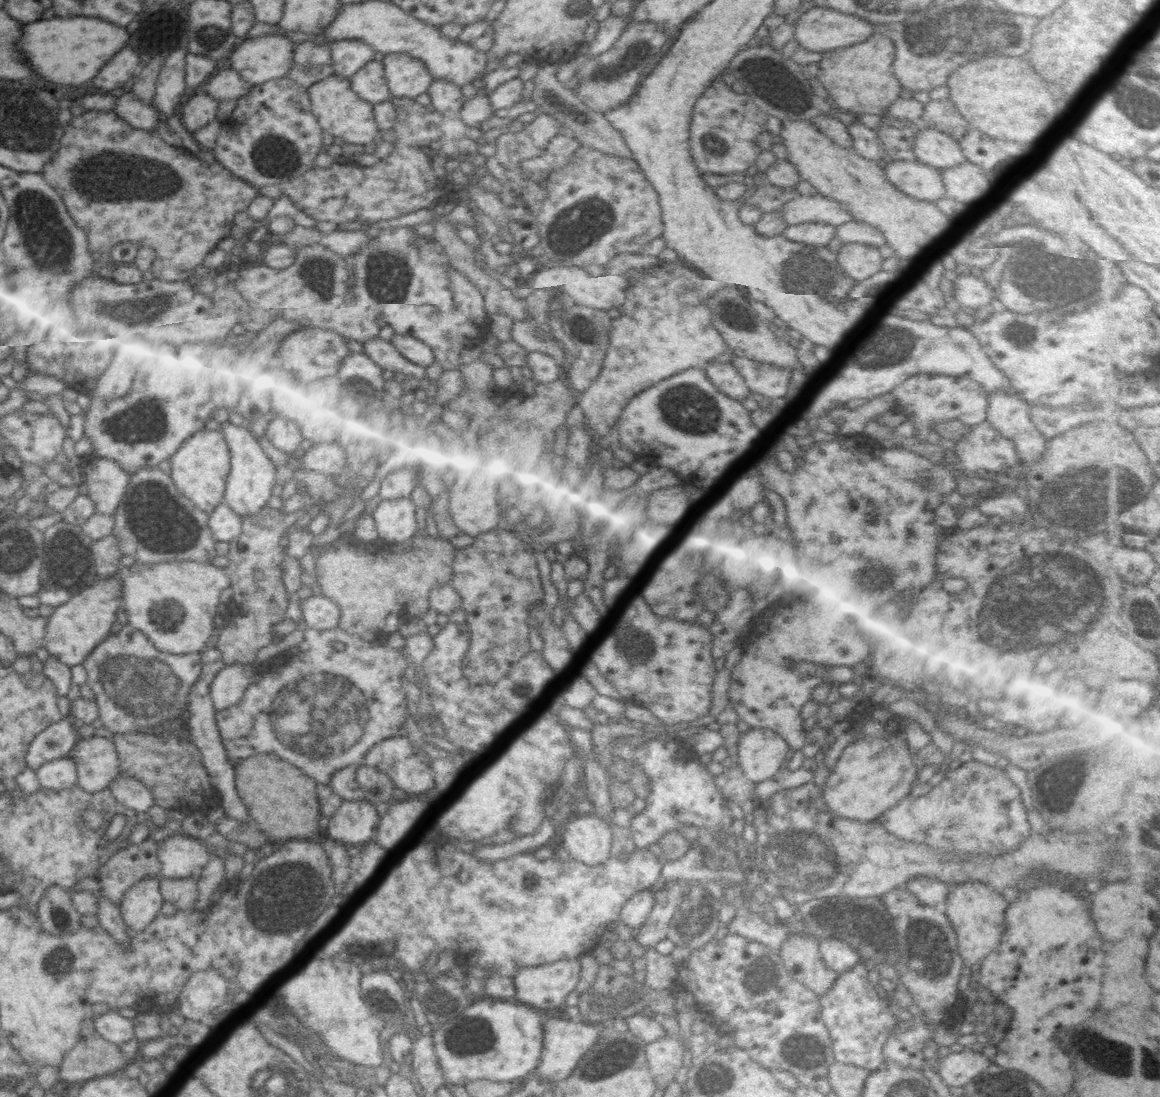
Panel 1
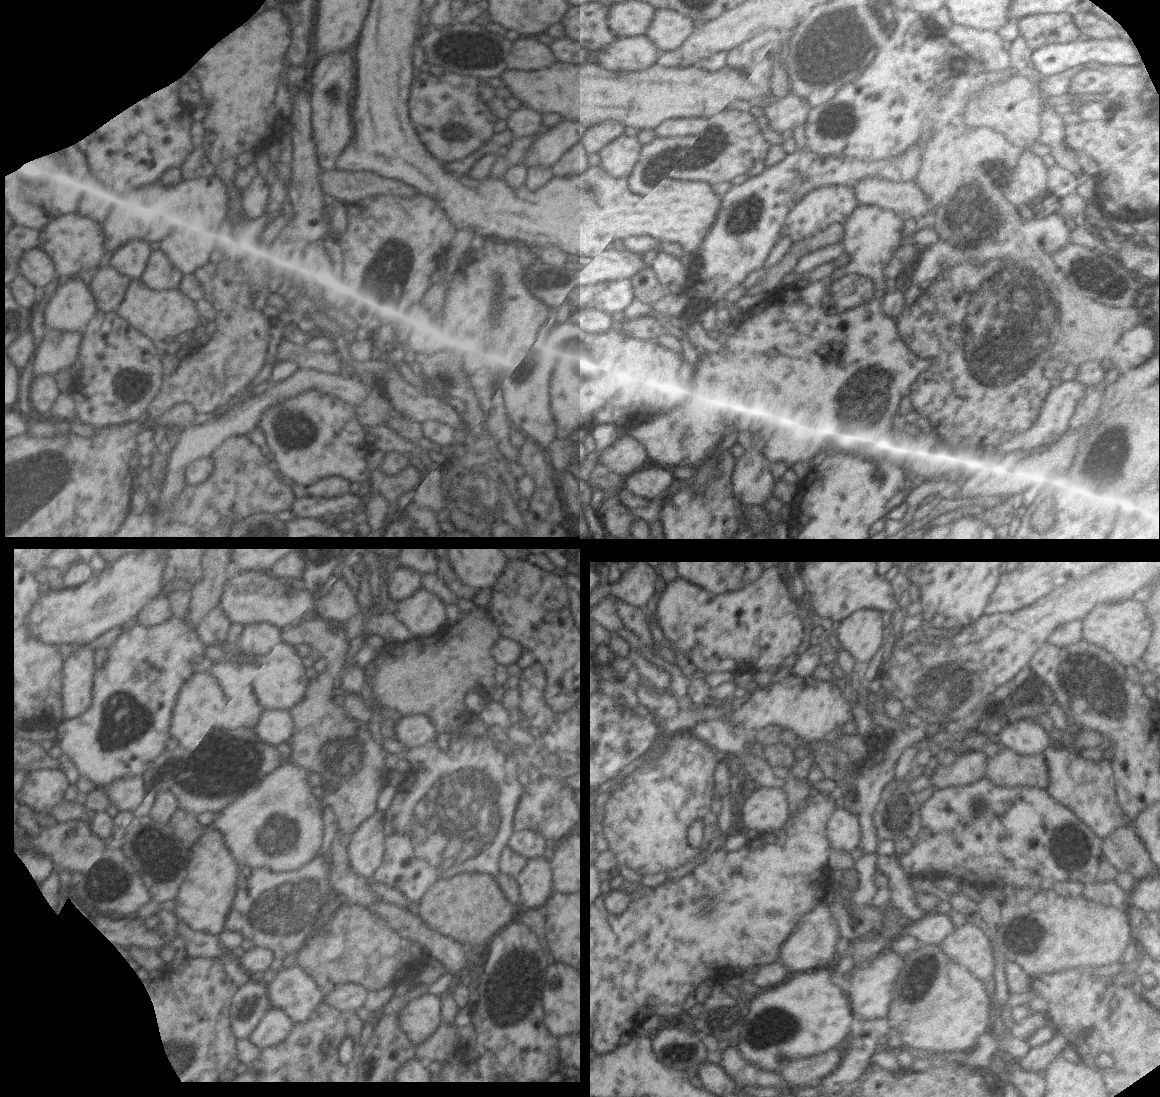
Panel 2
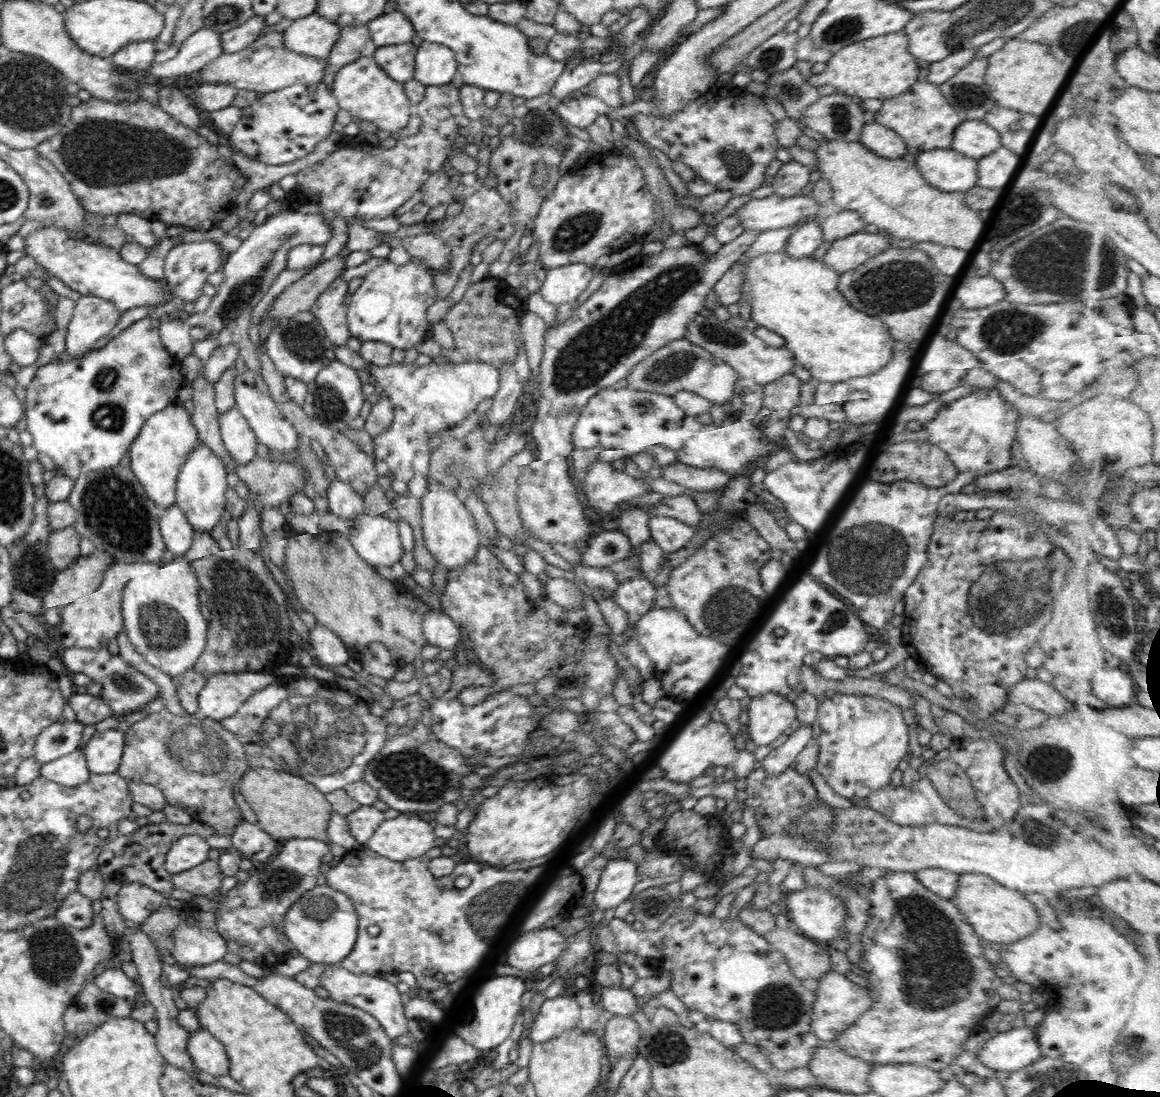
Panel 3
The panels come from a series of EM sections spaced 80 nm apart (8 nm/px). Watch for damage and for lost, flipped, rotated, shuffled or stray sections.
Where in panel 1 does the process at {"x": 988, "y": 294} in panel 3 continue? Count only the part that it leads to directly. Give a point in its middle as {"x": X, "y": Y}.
{"x": 971, "y": 292}

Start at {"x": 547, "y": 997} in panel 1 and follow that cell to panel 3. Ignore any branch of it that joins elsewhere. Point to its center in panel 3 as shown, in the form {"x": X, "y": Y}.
{"x": 533, "y": 951}

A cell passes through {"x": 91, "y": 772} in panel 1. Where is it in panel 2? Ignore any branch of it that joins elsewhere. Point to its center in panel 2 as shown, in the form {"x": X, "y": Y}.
{"x": 292, "y": 988}

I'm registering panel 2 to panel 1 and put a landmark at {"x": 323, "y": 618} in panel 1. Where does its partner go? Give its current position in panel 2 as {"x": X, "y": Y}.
{"x": 412, "y": 736}

